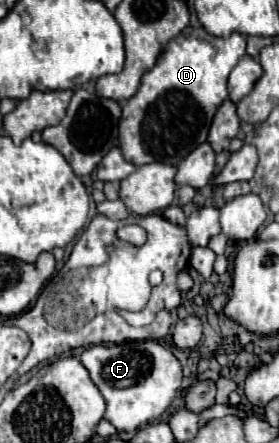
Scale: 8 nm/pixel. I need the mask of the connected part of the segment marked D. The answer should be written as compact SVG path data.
M186 27L174 37L154 67L142 75L138 91L122 107L118 121L118 147L136 167L166 163L176 167L190 151L202 145L216 109L228 97L228 75L246 53L246 39L232 33L228 39L210 37L202 27Z

